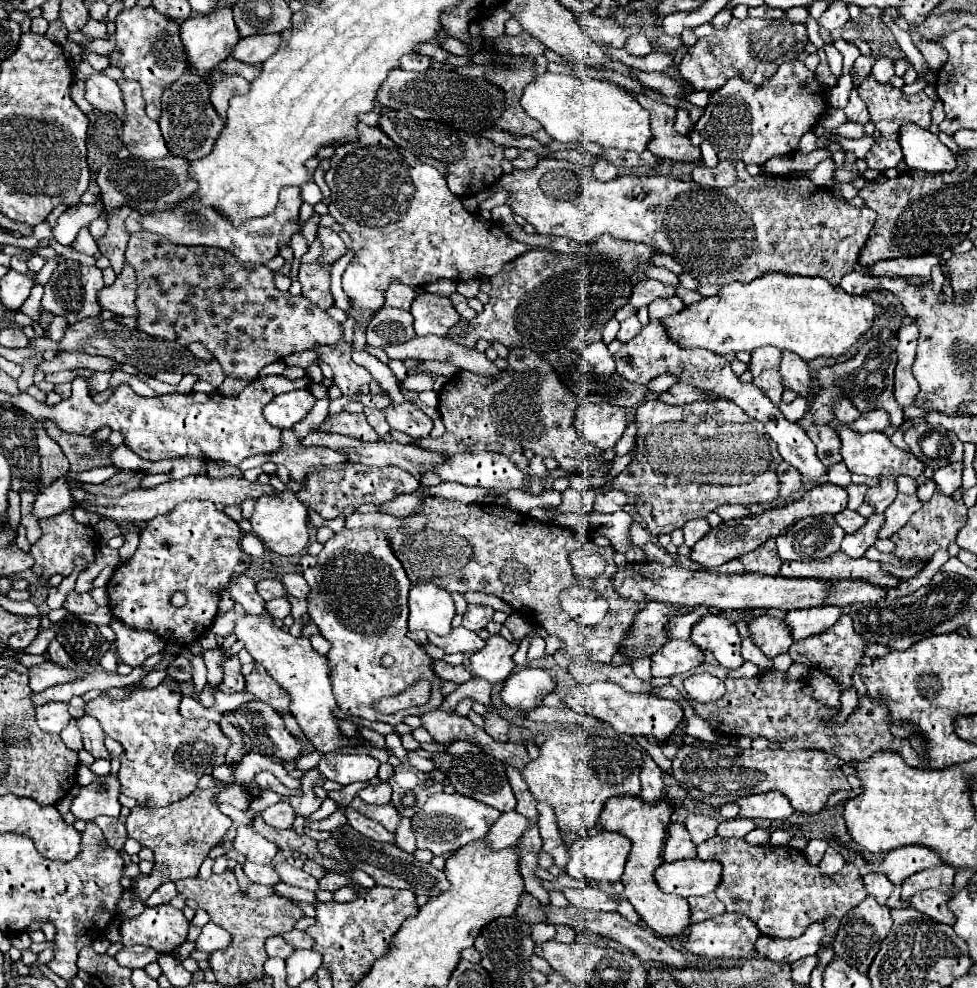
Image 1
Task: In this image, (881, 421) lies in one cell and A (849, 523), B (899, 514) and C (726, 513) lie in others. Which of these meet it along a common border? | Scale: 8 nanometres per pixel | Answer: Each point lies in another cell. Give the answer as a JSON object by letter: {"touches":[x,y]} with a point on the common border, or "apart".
{"A":"apart","B":"apart","C":"apart"}

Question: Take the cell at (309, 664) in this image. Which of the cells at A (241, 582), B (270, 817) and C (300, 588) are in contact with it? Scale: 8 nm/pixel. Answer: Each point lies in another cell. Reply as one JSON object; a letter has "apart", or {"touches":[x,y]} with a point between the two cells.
{"A":{"touches":[254,613]},"B":"apart","C":"apart"}

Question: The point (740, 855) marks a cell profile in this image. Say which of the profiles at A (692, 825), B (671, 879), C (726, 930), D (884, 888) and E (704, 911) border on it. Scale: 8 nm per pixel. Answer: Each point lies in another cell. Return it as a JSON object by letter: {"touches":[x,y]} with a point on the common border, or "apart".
{"A":{"touches":[706,840]},"B":{"touches":[721,868]},"C":{"touches":[748,917]},"D":{"touches":[863,885]},"E":{"touches":[720,901]}}

